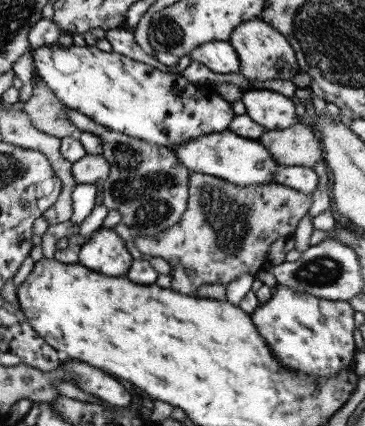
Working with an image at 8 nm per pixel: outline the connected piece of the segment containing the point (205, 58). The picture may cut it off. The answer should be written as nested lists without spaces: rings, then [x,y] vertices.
[[[212,41],[198,45],[188,53],[190,61],[200,62],[210,72],[228,74],[240,72],[240,60],[234,48],[224,41]]]

